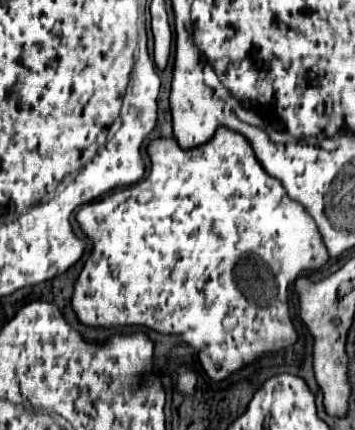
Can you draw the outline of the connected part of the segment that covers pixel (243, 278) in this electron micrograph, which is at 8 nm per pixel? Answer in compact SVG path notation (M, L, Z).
M218 128L216 136L210 142L206 142L198 148L192 148L192 150L182 150L174 138L160 138L160 140L150 142L148 152L150 152L152 168L144 180L140 180L138 184L132 184L132 186L126 186L126 188L118 188L118 190L110 192L106 198L82 206L76 216L84 234L88 238L92 238L92 242L94 242L92 254L86 260L86 264L76 280L76 290L72 296L72 308L78 316L78 320L82 324L104 326L104 328L126 326L126 324L148 326L162 334L180 334L180 336L184 336L184 340L188 344L204 344L204 346L200 346L198 360L200 360L202 368L206 370L206 374L216 382L224 380L232 372L238 372L240 368L244 368L246 364L250 364L252 360L256 360L258 356L262 356L268 350L278 350L288 344L294 344L296 332L294 332L292 319L289 315L288 288L293 286L294 280L302 272L318 270L328 260L328 252L322 246L322 238L318 234L318 228L314 226L314 220L306 214L306 210L302 210L302 206L298 202L288 198L280 180L268 176L266 170L262 170L262 164L256 160L252 146L238 132L232 132L228 128Z

